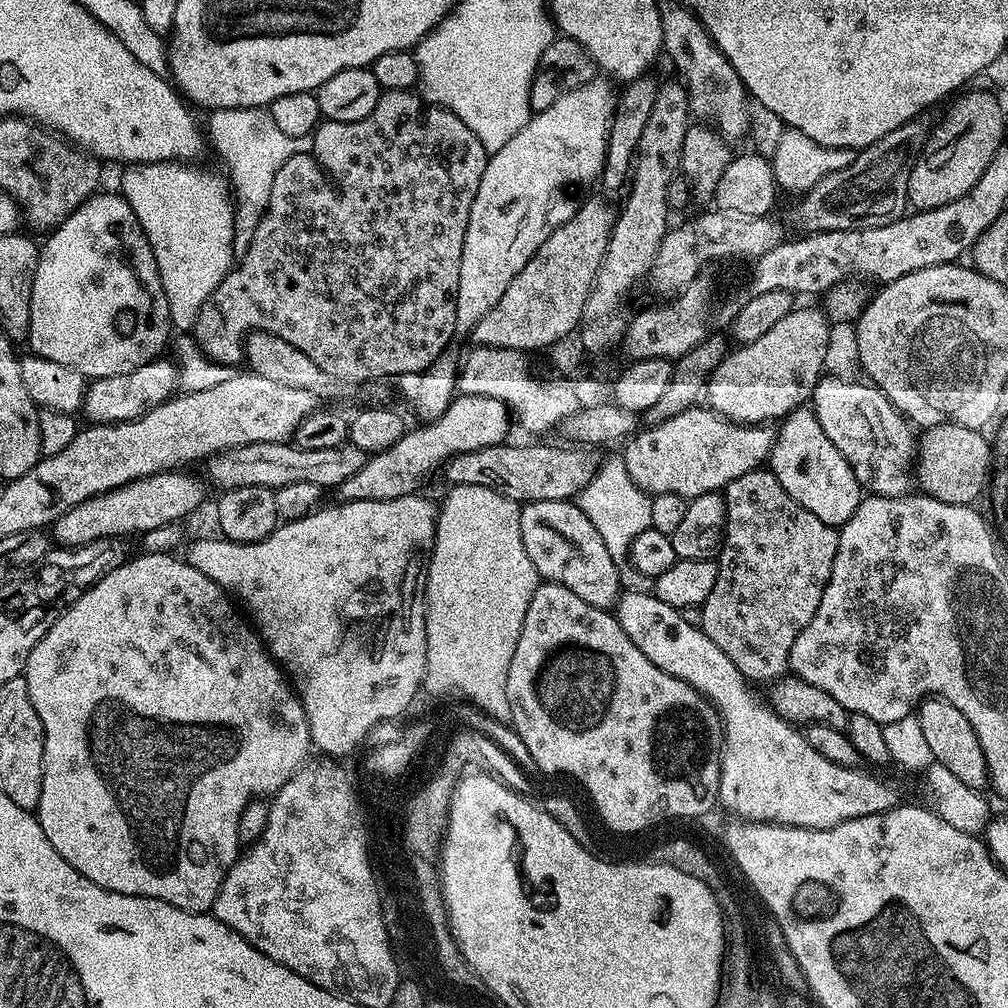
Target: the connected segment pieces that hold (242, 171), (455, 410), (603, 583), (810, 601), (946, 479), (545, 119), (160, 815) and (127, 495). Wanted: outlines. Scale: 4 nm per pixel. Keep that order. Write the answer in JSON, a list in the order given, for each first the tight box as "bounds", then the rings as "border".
[{"bounds":[207,108,312,258],"border":[[[214,108],[207,116],[207,143],[216,147],[221,162],[228,167],[227,179],[234,197],[232,254],[233,257],[239,258],[246,254],[246,250],[250,250],[250,238],[254,238],[254,230],[258,230],[262,214],[266,214],[270,189],[274,187],[274,174],[278,174],[278,170],[282,170],[284,163],[290,162],[294,154],[311,152],[312,137],[291,136],[283,130],[278,130],[271,111],[264,108]]]},{"bounds":[338,394,514,502],"border":[[[457,394],[452,397],[450,406],[437,420],[424,422],[419,426],[421,428],[416,428],[413,432],[412,429],[405,431],[404,436],[398,438],[398,442],[394,442],[394,446],[390,446],[390,450],[371,453],[366,466],[362,466],[362,470],[358,470],[358,474],[346,478],[346,482],[340,484],[338,489],[339,499],[344,502],[350,500],[393,500],[394,498],[419,493],[423,489],[420,487],[435,472],[437,475],[451,456],[457,456],[470,450],[482,450],[486,447],[498,446],[507,441],[509,439],[507,438],[508,431],[511,430],[512,426],[514,428],[514,420],[510,415],[508,405],[503,404],[498,398]]]},{"bounds":[520,500,622,609],"border":[[[569,500],[530,501],[520,509],[520,529],[522,530],[522,546],[526,546],[526,554],[530,562],[534,562],[534,570],[541,581],[549,584],[561,584],[566,590],[574,590],[582,602],[590,602],[590,606],[611,609],[622,595],[622,572],[619,572],[618,561],[610,556],[602,537],[591,525],[590,519],[582,512],[576,502]]]},{"bounds":[700,470,840,682],"border":[[[770,470],[747,472],[742,474],[742,478],[734,478],[734,482],[722,489],[722,495],[726,519],[723,547],[718,552],[718,582],[714,582],[710,598],[706,598],[702,605],[700,627],[710,642],[714,642],[714,646],[718,646],[718,650],[722,650],[722,654],[738,666],[749,682],[775,682],[789,671],[790,650],[798,634],[802,634],[814,618],[818,602],[822,602],[822,594],[834,566],[840,533],[833,525],[822,522],[822,518],[814,518],[810,510],[794,502]]]},{"bounds":[914,424,992,505],"border":[[[943,424],[925,428],[917,443],[914,476],[925,495],[954,505],[971,504],[987,489],[992,466],[992,447],[979,428]]]},{"bounds":[456,78,617,337],"border":[[[594,78],[589,84],[578,86],[554,106],[535,113],[502,146],[502,150],[491,153],[488,165],[482,174],[482,182],[478,182],[478,194],[474,194],[474,202],[470,206],[470,218],[466,226],[466,238],[462,246],[462,270],[458,270],[458,302],[456,303],[456,336],[467,337],[486,318],[490,310],[502,294],[506,294],[506,286],[514,282],[514,274],[534,258],[538,246],[565,224],[575,214],[577,201],[568,200],[571,188],[580,188],[592,179],[599,177],[604,171],[604,159],[608,153],[608,130],[612,126],[612,118],[616,115],[617,89],[607,84],[607,79]]]},{"bounds":[22,552,312,913],"border":[[[148,552],[145,556],[133,555],[125,564],[110,570],[95,584],[92,584],[69,608],[63,609],[50,626],[50,630],[46,630],[46,634],[42,634],[38,646],[34,646],[34,650],[30,650],[30,658],[26,662],[22,675],[28,687],[30,702],[34,706],[34,710],[38,710],[38,718],[42,718],[42,726],[44,727],[42,798],[38,798],[38,806],[34,809],[34,815],[40,821],[42,834],[46,834],[50,846],[54,846],[54,850],[58,850],[58,854],[62,854],[62,858],[66,858],[66,862],[70,862],[70,866],[74,866],[74,870],[78,870],[83,876],[90,878],[90,882],[94,882],[106,890],[114,890],[118,894],[126,894],[127,896],[158,898],[162,902],[170,902],[170,906],[178,906],[187,912],[207,913],[211,909],[214,898],[218,898],[218,890],[222,886],[226,874],[232,869],[234,861],[241,855],[242,845],[238,838],[238,818],[242,814],[242,810],[252,800],[275,796],[276,791],[300,769],[301,764],[309,759],[312,739],[306,722],[306,714],[302,710],[302,702],[291,683],[286,679],[280,665],[273,660],[272,655],[265,648],[263,640],[256,635],[253,625],[241,615],[238,608],[238,613],[236,613],[235,607],[237,608],[237,605],[229,593],[216,585],[206,574],[202,574],[202,570],[194,570],[194,566],[187,564],[179,555],[171,556],[168,552]]]},{"bounds":[51,471,205,548],"border":[[[191,471],[159,472],[90,498],[59,516],[56,523],[51,525],[51,539],[65,548],[81,548],[92,540],[111,536],[132,538],[135,532],[156,532],[203,506],[205,481],[188,472]]]}]

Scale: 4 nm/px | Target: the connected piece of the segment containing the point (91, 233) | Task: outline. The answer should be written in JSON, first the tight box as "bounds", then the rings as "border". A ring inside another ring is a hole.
{"bounds":[26,191,174,380],"border":[[[115,191],[104,192],[88,197],[88,201],[79,204],[75,212],[72,212],[64,221],[47,233],[40,249],[40,261],[38,270],[34,274],[34,294],[30,294],[30,330],[26,341],[27,347],[35,355],[42,358],[50,358],[50,362],[62,362],[62,366],[70,366],[78,370],[86,378],[101,380],[107,376],[118,374],[130,374],[130,370],[138,370],[138,366],[146,366],[146,362],[157,359],[160,352],[168,344],[168,335],[174,332],[170,310],[166,302],[166,290],[162,290],[162,278],[158,274],[158,262],[154,258],[154,250],[134,214],[134,210],[124,201],[123,195]]]}

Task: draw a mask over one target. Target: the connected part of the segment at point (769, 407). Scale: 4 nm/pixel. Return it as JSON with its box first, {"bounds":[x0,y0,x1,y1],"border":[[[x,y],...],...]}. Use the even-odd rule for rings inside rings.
{"bounds":[706,307,830,424],"border":[[[793,307],[792,312],[786,314],[786,318],[782,318],[782,322],[776,323],[768,333],[762,334],[758,342],[739,345],[735,349],[737,352],[729,351],[706,381],[707,407],[736,424],[768,424],[779,422],[795,408],[807,405],[825,371],[824,359],[828,356],[830,321],[819,307],[816,308]]]}

